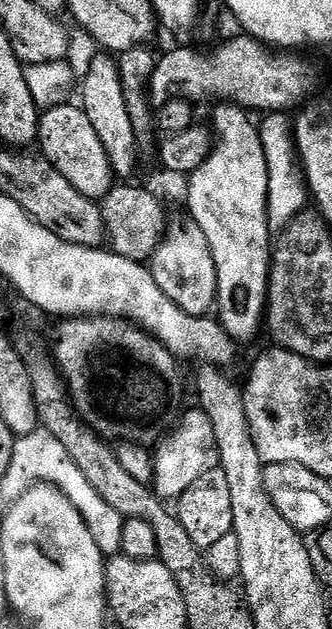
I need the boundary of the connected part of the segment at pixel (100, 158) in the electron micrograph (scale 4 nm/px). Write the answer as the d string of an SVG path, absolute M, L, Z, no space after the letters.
M71 104L53 105L42 110L38 148L43 148L40 149L42 156L57 171L61 171L61 175L65 175L65 179L69 179L69 183L73 183L73 187L81 191L81 195L103 199L116 184L117 177L112 172L109 155L102 146L101 139L97 137L86 111L78 104Z

